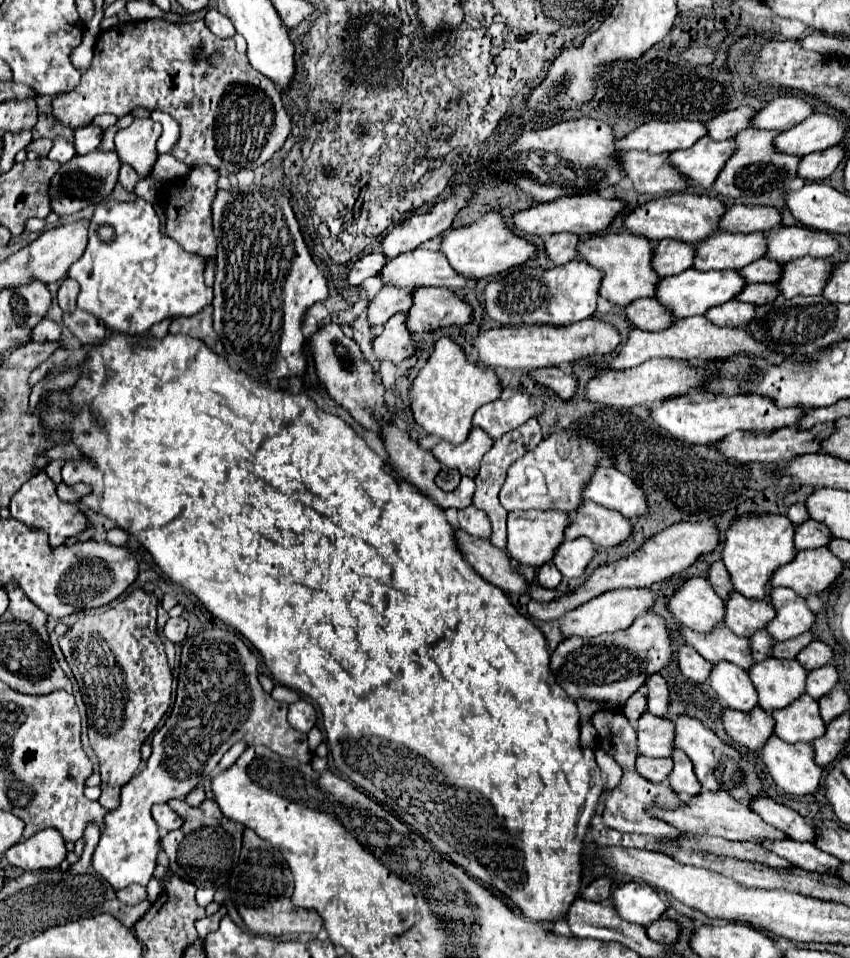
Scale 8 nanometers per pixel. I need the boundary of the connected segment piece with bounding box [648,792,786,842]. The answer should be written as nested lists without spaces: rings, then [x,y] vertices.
[[[700,792],[694,800],[684,802],[682,806],[674,808],[674,810],[656,810],[650,808],[648,814],[666,820],[666,824],[670,824],[672,828],[680,830],[680,832],[688,832],[688,834],[714,834],[714,836],[722,836],[726,840],[750,840],[750,842],[758,842],[764,838],[770,840],[778,840],[778,838],[786,838],[784,832],[776,830],[770,824],[764,824],[764,820],[752,812],[746,804],[738,802],[736,798],[728,796],[726,792],[722,792],[722,800],[718,792]]]

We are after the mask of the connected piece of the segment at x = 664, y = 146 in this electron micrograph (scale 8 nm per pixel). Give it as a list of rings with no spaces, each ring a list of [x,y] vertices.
[[[646,122],[632,130],[628,136],[616,140],[618,150],[640,150],[648,154],[664,154],[672,150],[690,148],[698,138],[706,136],[702,122]]]

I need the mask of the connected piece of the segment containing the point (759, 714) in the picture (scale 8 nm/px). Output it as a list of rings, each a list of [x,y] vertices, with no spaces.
[[[758,706],[754,708],[754,712],[740,712],[726,708],[722,710],[722,724],[726,734],[734,742],[748,746],[750,750],[758,750],[762,748],[762,740],[766,740],[766,736],[772,736],[774,720]]]

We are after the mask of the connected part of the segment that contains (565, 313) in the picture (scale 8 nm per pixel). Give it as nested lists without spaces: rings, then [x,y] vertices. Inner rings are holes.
[[[578,258],[568,264],[552,266],[546,270],[522,264],[510,268],[502,276],[504,278],[494,278],[486,284],[484,306],[486,314],[504,326],[534,326],[534,324],[568,326],[586,320],[596,310],[596,298],[602,280],[602,274],[596,268],[590,268],[586,262]]]

